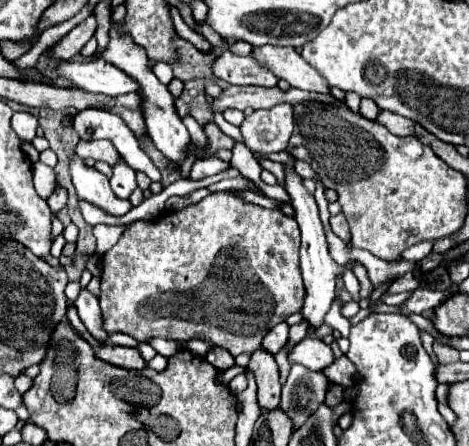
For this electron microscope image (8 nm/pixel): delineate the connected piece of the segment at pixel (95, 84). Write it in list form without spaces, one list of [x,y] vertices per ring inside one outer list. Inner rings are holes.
[[[87,59],[85,63],[63,61],[57,71],[61,77],[71,79],[79,89],[91,93],[105,93],[115,97],[139,91],[139,83],[135,79],[105,59]]]

